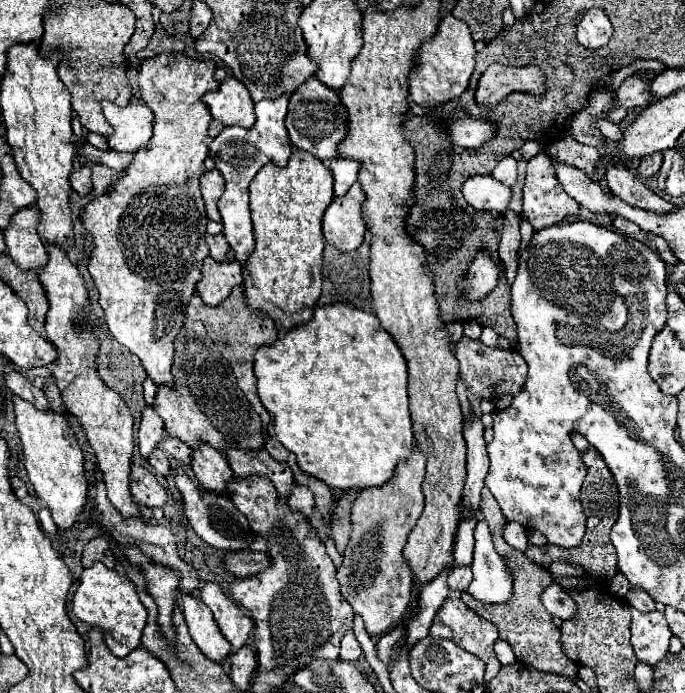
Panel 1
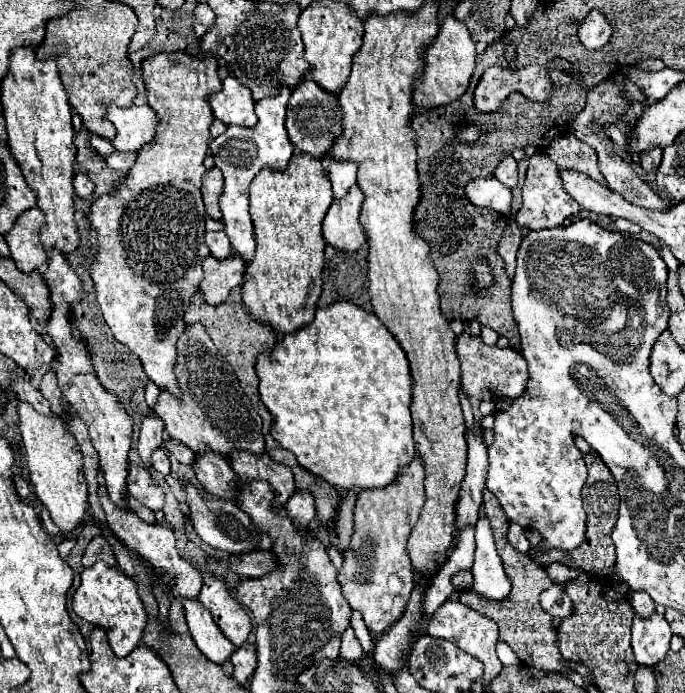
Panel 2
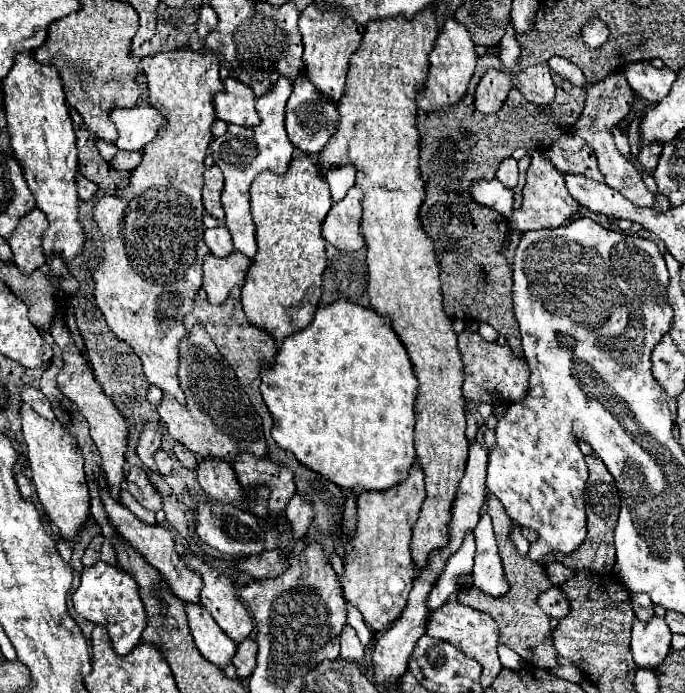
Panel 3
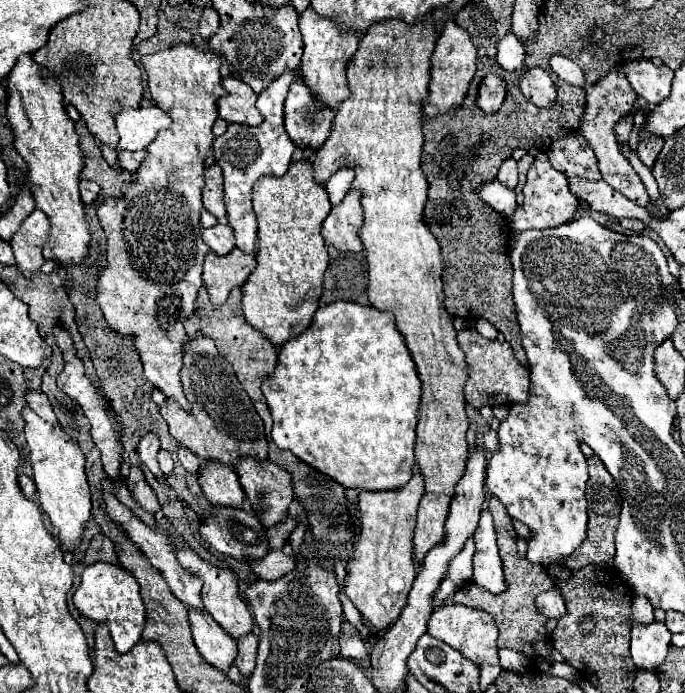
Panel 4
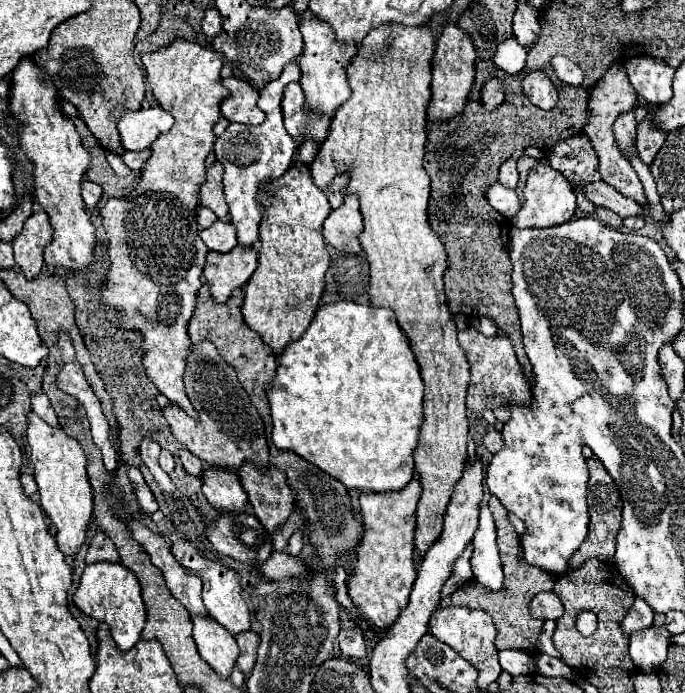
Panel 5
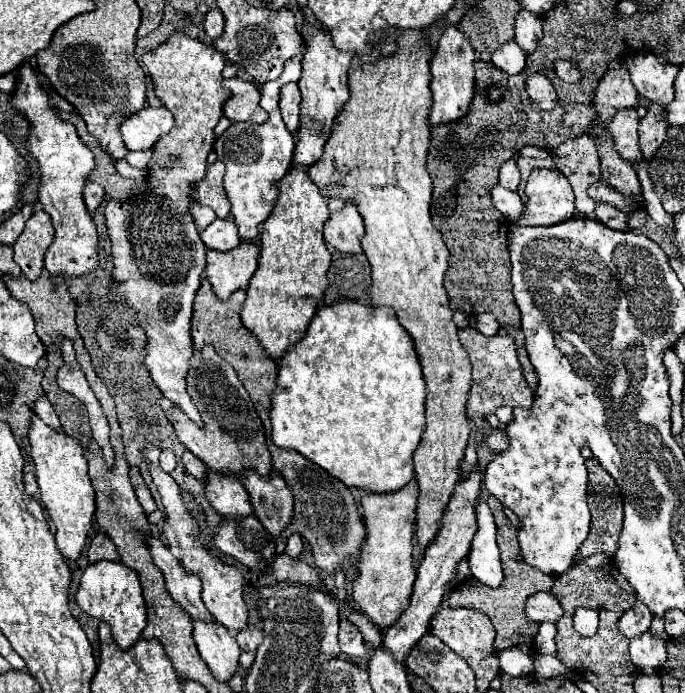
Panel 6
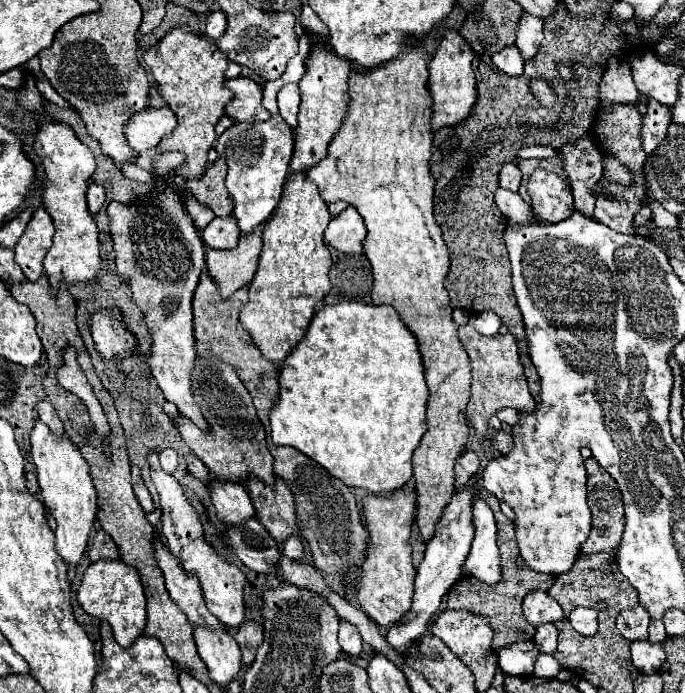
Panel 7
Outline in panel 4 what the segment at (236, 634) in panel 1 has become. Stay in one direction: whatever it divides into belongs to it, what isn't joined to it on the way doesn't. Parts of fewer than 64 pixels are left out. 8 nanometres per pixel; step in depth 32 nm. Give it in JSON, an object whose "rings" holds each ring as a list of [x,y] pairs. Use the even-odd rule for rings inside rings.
{"rings":[[[184,548],[178,554],[178,560],[184,568],[192,570],[196,576],[202,578],[204,582],[204,588],[202,588],[202,602],[204,602],[204,608],[212,614],[212,618],[234,638],[242,638],[244,634],[250,634],[252,628],[254,628],[254,620],[248,612],[248,606],[244,604],[244,600],[240,598],[240,592],[238,592],[238,582],[236,582],[236,576],[230,572],[230,570],[222,570],[222,568],[216,568],[212,564],[208,564],[206,560],[202,560],[200,556],[196,556],[196,552],[192,552],[190,548]]]}

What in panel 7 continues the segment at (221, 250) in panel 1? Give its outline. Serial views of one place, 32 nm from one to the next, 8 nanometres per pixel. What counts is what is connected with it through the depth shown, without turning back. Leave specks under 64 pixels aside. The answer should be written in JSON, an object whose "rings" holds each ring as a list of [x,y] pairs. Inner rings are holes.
{"rings":[[[214,218],[202,232],[202,240],[206,246],[214,250],[232,250],[238,246],[240,230],[236,228],[236,220],[228,218]]]}

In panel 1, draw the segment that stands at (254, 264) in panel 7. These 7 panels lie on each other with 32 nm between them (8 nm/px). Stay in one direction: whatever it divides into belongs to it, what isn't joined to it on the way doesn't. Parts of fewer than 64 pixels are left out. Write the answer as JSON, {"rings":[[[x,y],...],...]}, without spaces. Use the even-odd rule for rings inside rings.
{"rings":[[[204,260],[202,262],[202,278],[196,282],[196,292],[200,294],[202,302],[208,306],[218,306],[228,294],[232,292],[234,286],[242,284],[242,264],[232,260],[232,262],[222,262],[216,264],[214,260]]]}

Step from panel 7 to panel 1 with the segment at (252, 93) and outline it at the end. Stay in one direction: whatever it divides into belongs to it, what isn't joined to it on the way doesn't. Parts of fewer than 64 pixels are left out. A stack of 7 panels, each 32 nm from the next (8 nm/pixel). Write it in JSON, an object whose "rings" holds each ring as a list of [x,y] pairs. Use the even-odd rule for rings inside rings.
{"rings":[[[232,76],[220,82],[218,90],[206,92],[202,96],[202,102],[208,106],[210,116],[222,122],[224,126],[234,124],[234,126],[250,128],[256,122],[254,102],[250,100],[248,90]]]}

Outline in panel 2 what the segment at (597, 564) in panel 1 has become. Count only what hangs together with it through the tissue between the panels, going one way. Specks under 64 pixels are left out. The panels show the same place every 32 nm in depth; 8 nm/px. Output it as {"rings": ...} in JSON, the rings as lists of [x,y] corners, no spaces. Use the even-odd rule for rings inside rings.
{"rings":[[[590,450],[588,454],[584,454],[584,462],[588,466],[588,478],[586,484],[582,488],[582,502],[584,502],[584,510],[588,514],[588,528],[586,528],[586,538],[584,542],[570,550],[546,550],[542,554],[536,554],[536,562],[540,562],[542,566],[548,566],[552,562],[564,562],[572,568],[582,568],[588,574],[596,574],[596,576],[612,576],[614,574],[614,566],[616,566],[616,554],[614,554],[614,544],[612,544],[612,528],[616,524],[618,518],[618,504],[620,504],[620,496],[618,496],[618,488],[614,482],[614,476],[610,474],[610,470],[606,468],[606,464],[602,462],[602,458]]]}

